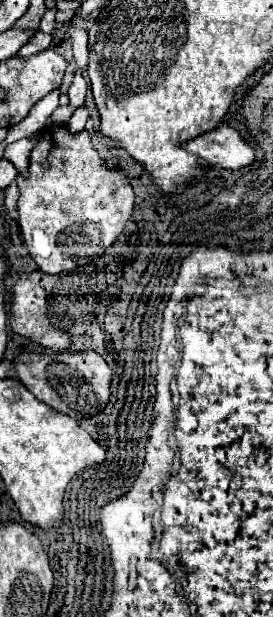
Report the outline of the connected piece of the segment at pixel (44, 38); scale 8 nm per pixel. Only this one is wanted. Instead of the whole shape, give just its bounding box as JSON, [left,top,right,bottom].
[18,30,52,58]

